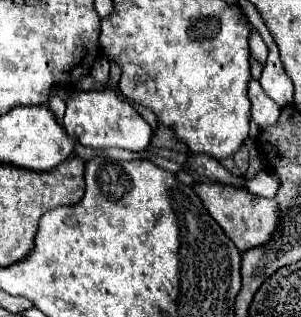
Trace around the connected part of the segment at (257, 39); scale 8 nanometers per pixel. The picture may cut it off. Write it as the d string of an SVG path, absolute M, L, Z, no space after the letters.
M251 27L251 35L249 35L249 47L251 47L251 55L255 55L257 61L265 63L269 49L267 49L265 41L261 39L261 35L257 33L257 29L253 29L253 27Z

